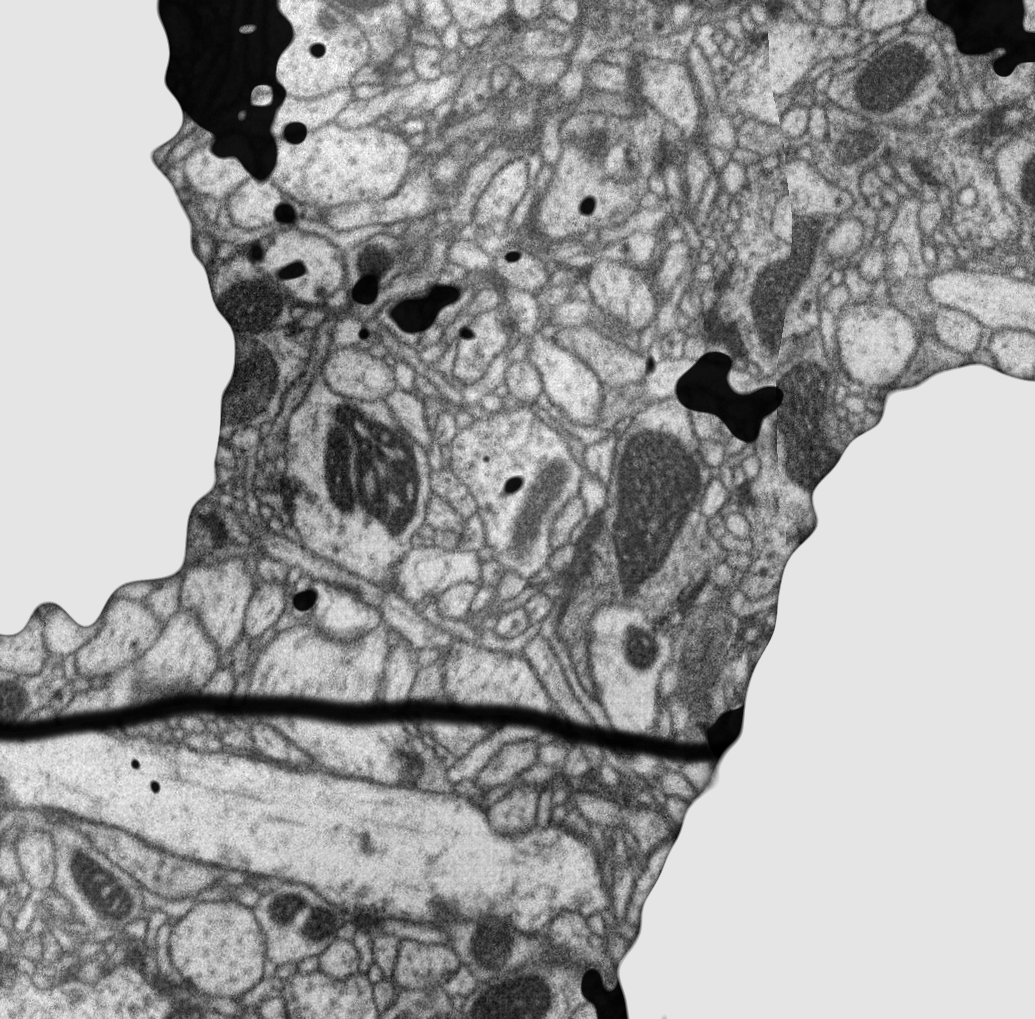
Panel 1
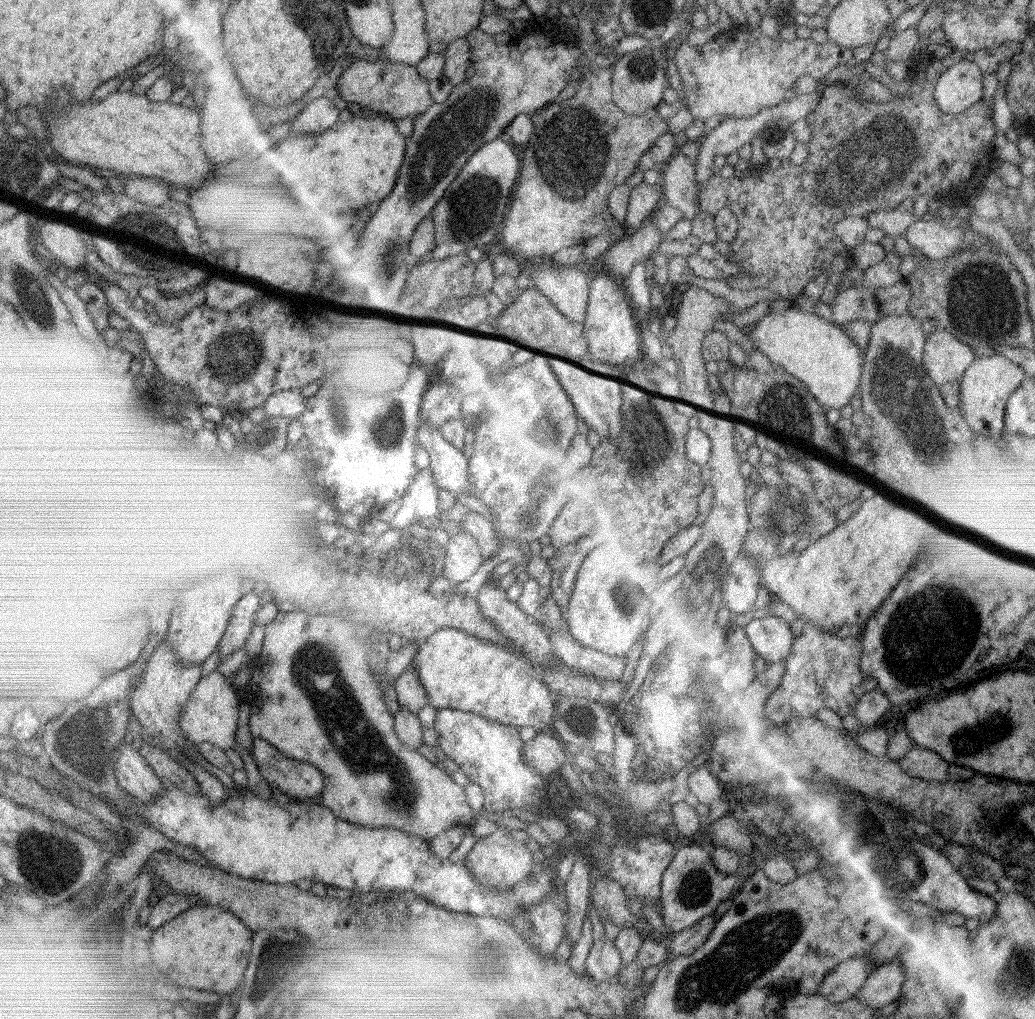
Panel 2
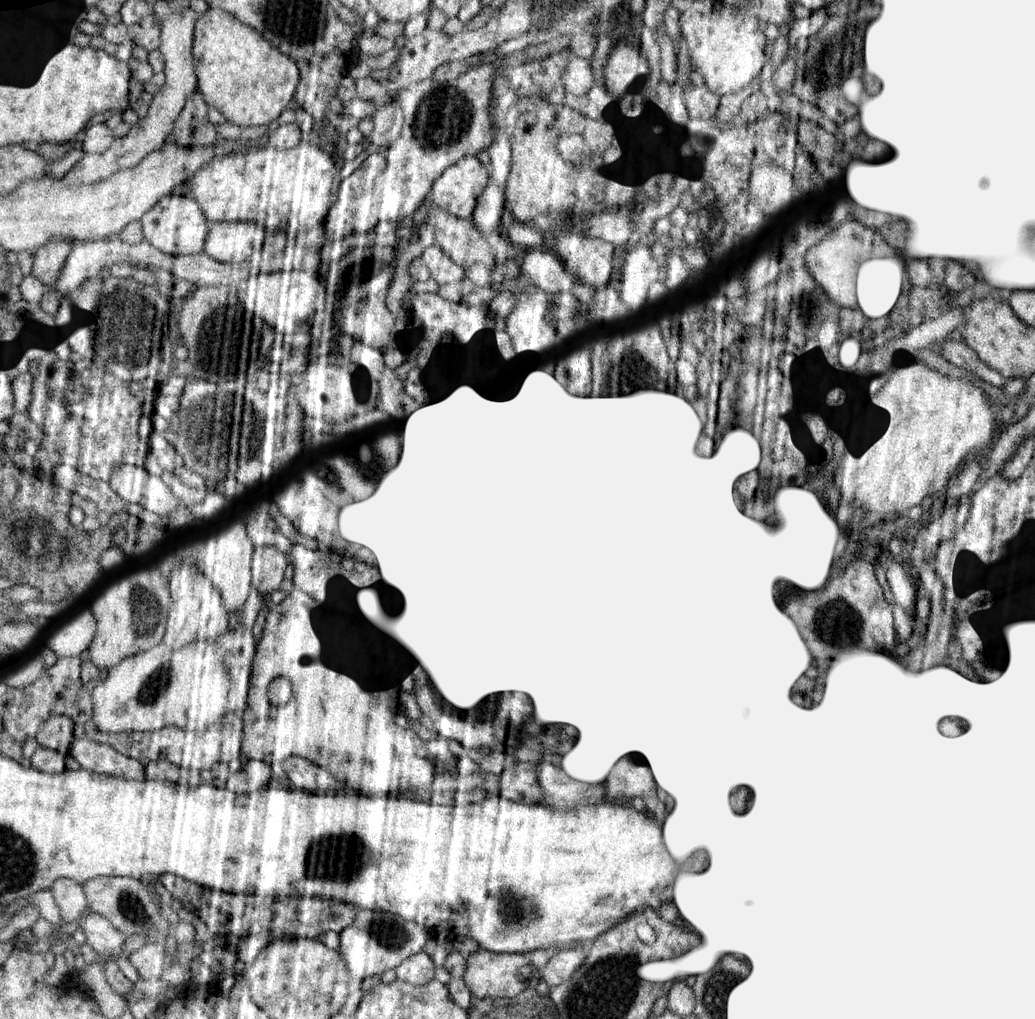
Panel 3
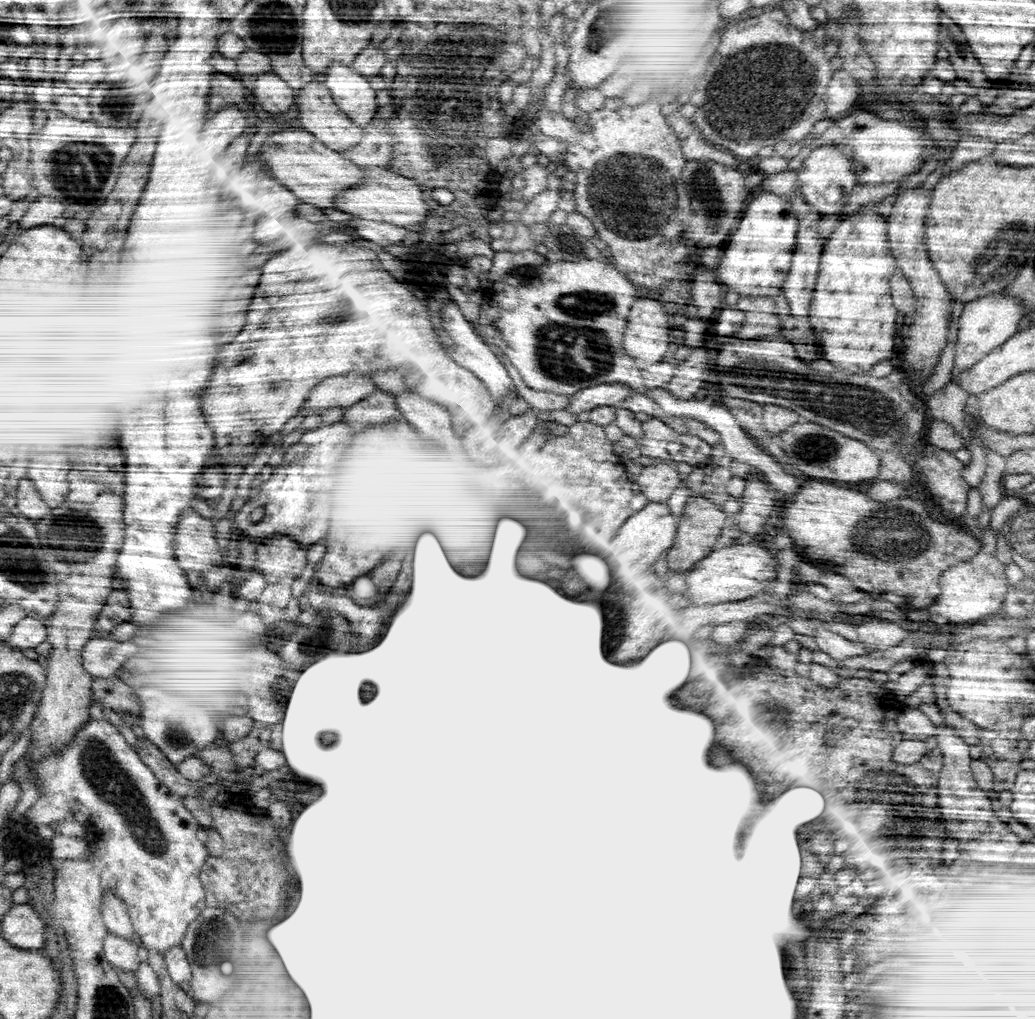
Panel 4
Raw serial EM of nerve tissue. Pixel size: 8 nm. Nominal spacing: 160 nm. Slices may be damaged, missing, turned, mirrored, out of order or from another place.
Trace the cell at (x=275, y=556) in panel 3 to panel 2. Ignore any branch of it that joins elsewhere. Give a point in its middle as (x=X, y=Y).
(x=242, y=622)

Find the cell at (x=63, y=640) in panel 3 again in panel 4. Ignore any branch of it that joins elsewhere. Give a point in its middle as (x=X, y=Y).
(x=353, y=94)

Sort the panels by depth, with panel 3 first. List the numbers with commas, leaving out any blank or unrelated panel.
3, 1, 4, 2

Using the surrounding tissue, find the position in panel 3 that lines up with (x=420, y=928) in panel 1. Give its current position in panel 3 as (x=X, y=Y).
(x=489, y=939)

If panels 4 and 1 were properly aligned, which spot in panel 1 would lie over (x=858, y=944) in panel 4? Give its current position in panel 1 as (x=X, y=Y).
(x=979, y=199)

